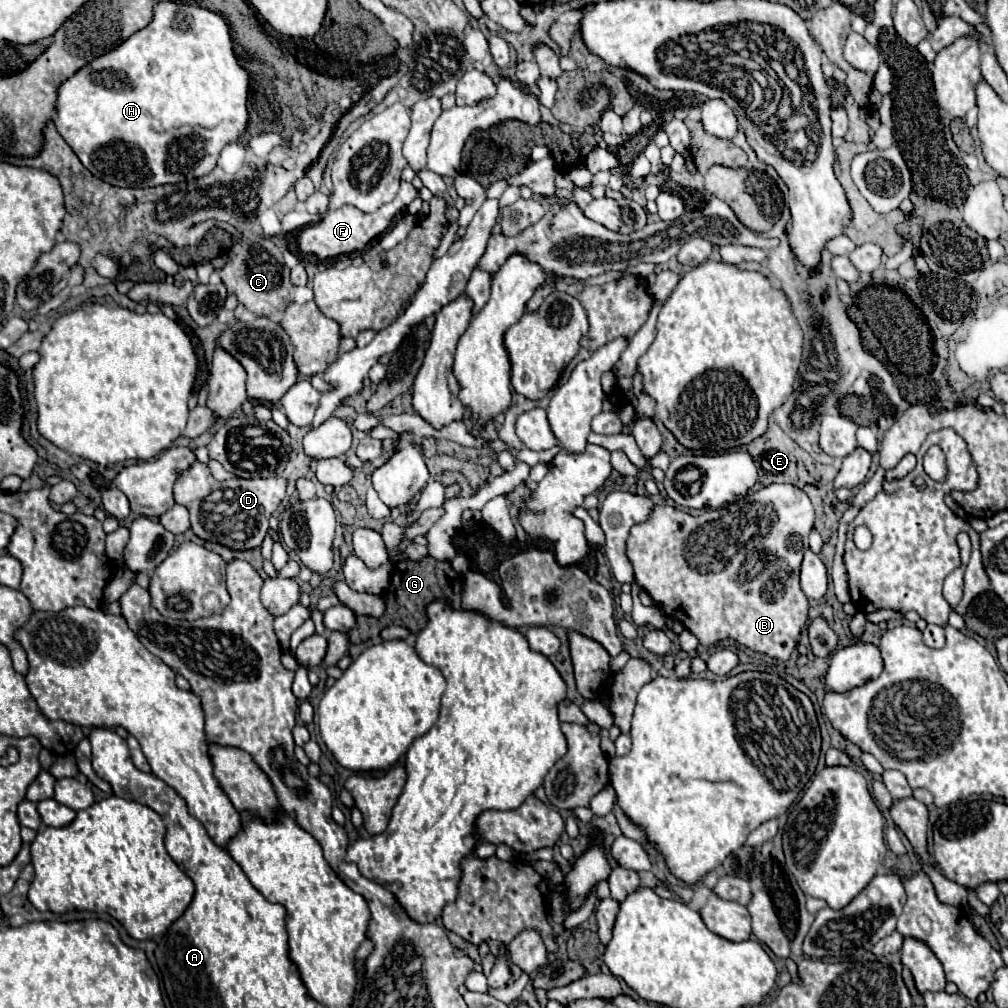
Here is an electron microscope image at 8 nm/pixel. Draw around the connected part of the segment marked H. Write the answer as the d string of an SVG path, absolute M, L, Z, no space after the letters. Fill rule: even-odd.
M158 2L154 6L154 18L146 28L134 32L130 38L126 38L120 46L112 48L110 52L94 58L92 62L82 66L74 76L70 76L68 80L64 80L58 86L54 126L56 126L58 134L66 140L66 144L74 150L74 154L80 158L84 168L88 168L96 178L100 178L112 186L148 188L148 186L192 180L192 178L208 174L216 166L222 146L228 142L234 142L246 130L246 122L248 122L246 100L248 100L248 72L244 68L240 68L240 64L232 52L232 40L230 40L228 26L222 20L222 16L218 16L212 10L200 8L200 6L178 6L176 2Z

